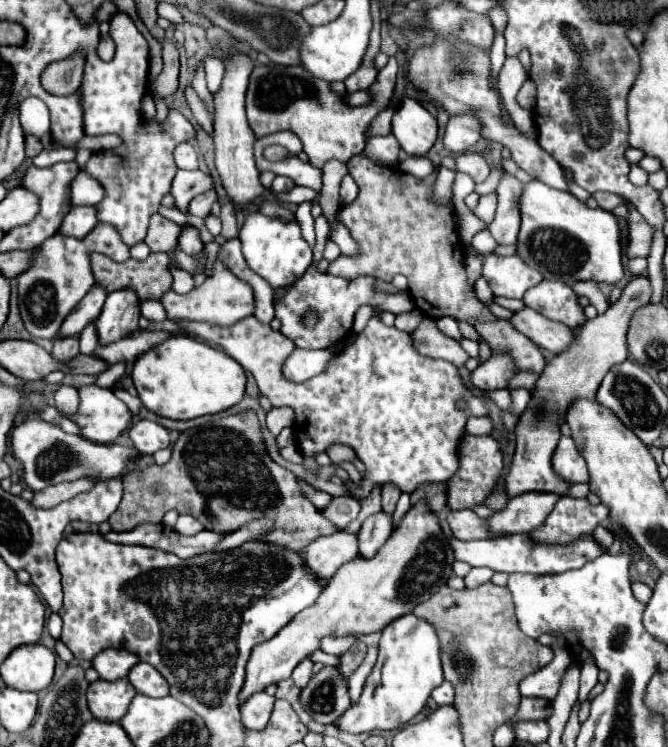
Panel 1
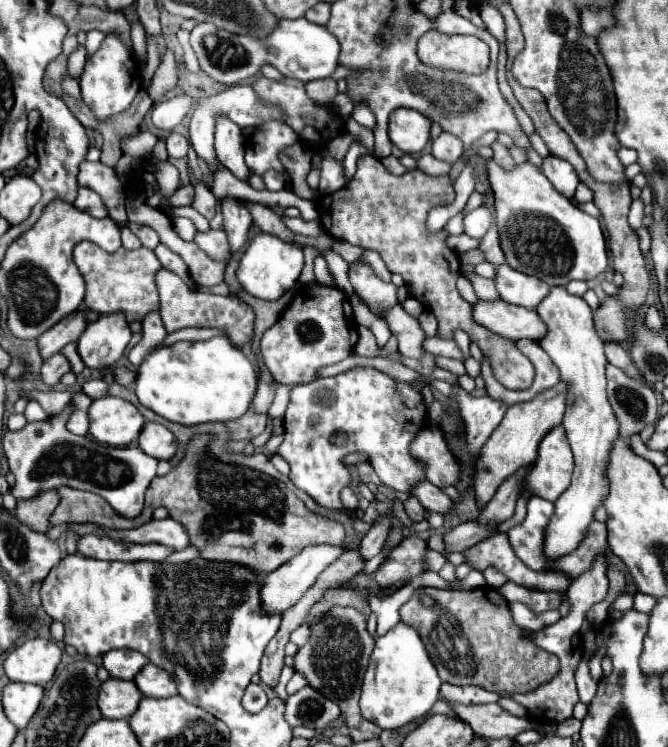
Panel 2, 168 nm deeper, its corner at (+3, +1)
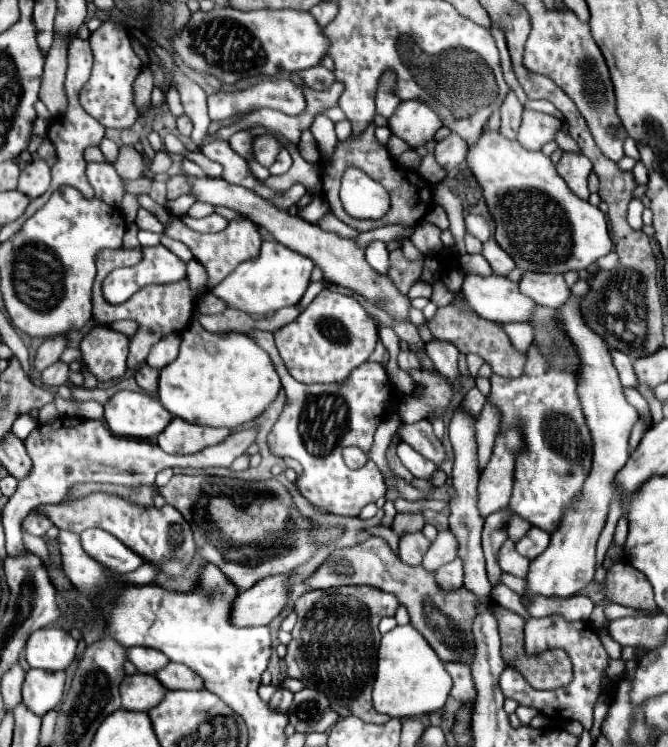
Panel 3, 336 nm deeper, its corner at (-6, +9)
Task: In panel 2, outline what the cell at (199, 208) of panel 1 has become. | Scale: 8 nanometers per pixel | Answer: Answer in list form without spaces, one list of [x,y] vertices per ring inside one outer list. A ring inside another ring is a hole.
[[[182,185],[172,197],[170,197],[170,203],[172,203],[172,207],[182,207],[182,205],[192,205],[192,201],[194,201],[194,195],[196,195],[196,191],[194,191],[194,185]]]

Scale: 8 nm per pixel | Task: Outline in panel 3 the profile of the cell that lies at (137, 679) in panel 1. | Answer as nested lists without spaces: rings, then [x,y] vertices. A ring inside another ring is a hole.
[[[169,663],[155,677],[161,679],[167,689],[203,689],[203,679],[181,663]]]

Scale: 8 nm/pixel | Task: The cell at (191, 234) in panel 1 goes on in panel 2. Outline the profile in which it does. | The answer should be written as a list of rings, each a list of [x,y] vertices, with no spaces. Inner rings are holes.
[[[174,217],[172,219],[174,223],[174,231],[184,239],[184,241],[194,241],[194,235],[196,235],[196,227],[190,219],[186,217]]]

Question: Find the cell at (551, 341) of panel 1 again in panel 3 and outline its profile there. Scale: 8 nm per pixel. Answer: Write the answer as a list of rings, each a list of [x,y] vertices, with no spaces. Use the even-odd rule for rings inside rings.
[[[465,275],[461,289],[463,289],[463,297],[469,303],[469,307],[483,319],[499,321],[499,323],[515,323],[515,321],[527,323],[529,317],[533,317],[535,301],[521,295],[519,285],[513,283],[507,277],[499,277],[499,275]]]

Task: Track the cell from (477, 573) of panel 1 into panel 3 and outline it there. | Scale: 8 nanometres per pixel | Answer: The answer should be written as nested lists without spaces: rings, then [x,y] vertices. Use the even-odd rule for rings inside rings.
[[[457,557],[455,561],[443,565],[439,571],[437,571],[437,577],[435,577],[439,589],[443,593],[451,593],[455,589],[461,589],[463,587],[463,565],[461,565],[461,559]]]

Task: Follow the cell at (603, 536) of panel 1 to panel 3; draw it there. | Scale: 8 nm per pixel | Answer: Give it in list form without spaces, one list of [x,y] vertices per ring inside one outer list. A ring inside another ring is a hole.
[[[547,615],[547,617],[541,617],[541,619],[531,619],[525,623],[525,655],[537,655],[537,653],[543,653],[547,649],[563,649],[571,663],[573,663],[573,681],[567,685],[567,687],[559,687],[555,691],[541,691],[541,689],[533,689],[525,677],[513,667],[513,665],[507,665],[507,669],[503,671],[501,675],[501,691],[507,699],[515,699],[519,705],[527,705],[527,707],[533,707],[537,709],[541,715],[545,717],[555,717],[555,713],[559,715],[561,711],[565,711],[565,719],[575,719],[575,721],[581,721],[581,725],[591,731],[593,727],[593,707],[601,695],[601,681],[607,673],[607,667],[609,667],[609,655],[601,643],[601,639],[591,631],[591,627],[583,621],[567,621],[563,615]]]

